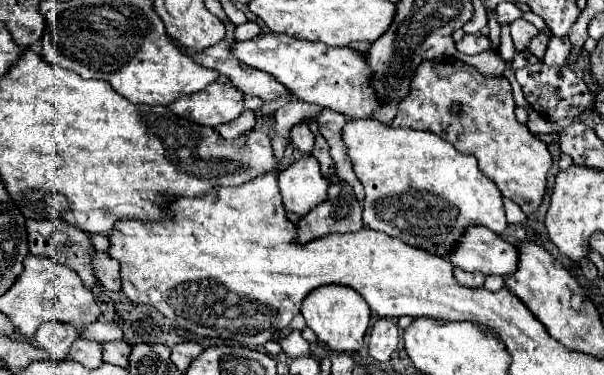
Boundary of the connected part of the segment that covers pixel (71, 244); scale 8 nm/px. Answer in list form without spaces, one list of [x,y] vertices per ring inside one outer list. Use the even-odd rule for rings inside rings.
[[[28,220],[26,226],[28,226],[28,248],[30,248],[32,256],[48,256],[48,258],[72,268],[76,274],[80,274],[80,278],[84,280],[88,290],[100,288],[98,278],[94,278],[94,272],[90,270],[90,258],[94,258],[96,248],[84,230],[74,228],[62,220]],[[30,226],[36,226],[36,228],[30,228]]]

